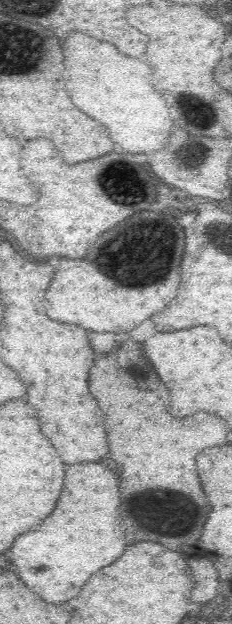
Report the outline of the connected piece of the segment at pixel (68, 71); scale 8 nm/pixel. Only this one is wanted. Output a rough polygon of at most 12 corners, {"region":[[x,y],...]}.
{"region":[[71,32],[63,88],[129,152],[173,118],[145,62]]}

